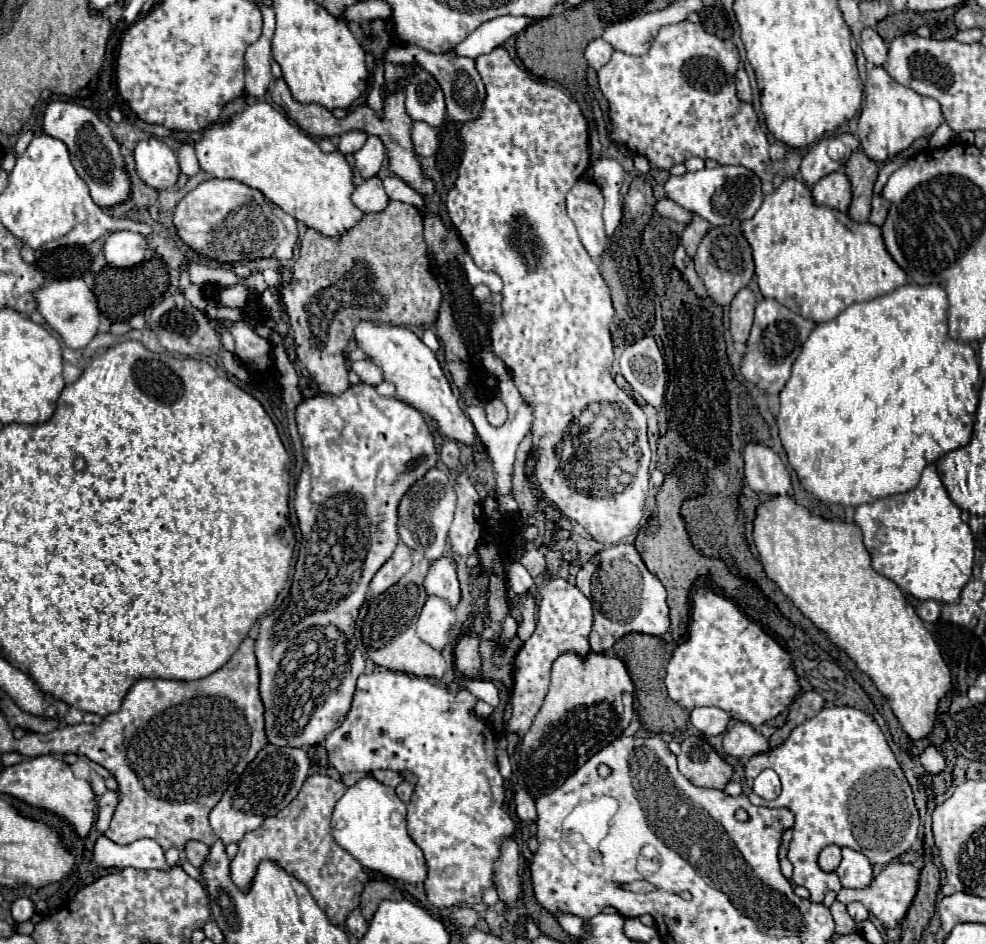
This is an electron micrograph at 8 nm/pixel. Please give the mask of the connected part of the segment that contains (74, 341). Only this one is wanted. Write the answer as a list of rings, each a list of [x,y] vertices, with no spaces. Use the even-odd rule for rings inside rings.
[[[49,279],[39,289],[33,291],[37,311],[43,315],[47,325],[61,335],[63,343],[69,349],[83,349],[97,335],[99,327],[99,309],[93,291],[83,279]]]

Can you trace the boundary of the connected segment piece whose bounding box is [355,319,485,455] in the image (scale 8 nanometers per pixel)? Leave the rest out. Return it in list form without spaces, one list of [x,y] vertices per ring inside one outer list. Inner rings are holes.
[[[363,319],[355,327],[355,341],[357,345],[365,351],[367,359],[375,363],[381,371],[385,381],[393,383],[395,397],[401,399],[403,403],[415,407],[423,415],[429,415],[439,423],[439,429],[443,435],[447,435],[453,441],[459,441],[463,445],[469,445],[473,453],[477,455],[479,451],[485,451],[475,437],[475,427],[469,421],[469,417],[461,411],[457,397],[451,391],[451,385],[445,377],[445,373],[439,367],[439,361],[435,353],[411,331],[393,323],[377,323],[371,319]]]

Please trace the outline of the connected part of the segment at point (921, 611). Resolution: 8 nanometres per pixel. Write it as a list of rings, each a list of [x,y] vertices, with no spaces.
[[[933,599],[921,601],[921,603],[917,605],[917,615],[919,615],[923,621],[927,621],[927,623],[935,623],[935,621],[939,619],[939,613],[941,613],[941,607],[939,607],[939,603],[933,601]]]

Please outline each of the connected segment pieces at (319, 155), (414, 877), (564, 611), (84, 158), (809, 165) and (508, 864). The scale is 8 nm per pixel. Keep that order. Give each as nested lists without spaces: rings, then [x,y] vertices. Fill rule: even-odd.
[[[265,101],[249,103],[227,123],[207,125],[201,129],[201,139],[195,141],[193,147],[205,173],[217,179],[235,179],[259,189],[285,213],[327,237],[351,229],[363,217],[363,211],[351,203],[351,193],[355,191],[353,171],[343,153],[323,153],[285,113]]]
[[[371,773],[351,785],[337,801],[331,827],[335,841],[345,851],[349,851],[363,867],[411,885],[425,883],[427,863],[423,851],[407,833],[405,803],[395,795],[395,789],[383,785]]]
[[[551,579],[539,591],[539,619],[535,633],[521,645],[513,663],[513,689],[511,689],[511,717],[507,721],[507,731],[519,737],[529,731],[537,711],[549,689],[549,675],[553,661],[563,653],[575,653],[581,659],[589,655],[589,633],[593,623],[591,601],[565,579]]]
[[[53,101],[47,105],[43,115],[43,131],[67,145],[77,175],[87,183],[91,199],[101,209],[117,207],[131,197],[131,179],[125,171],[125,159],[119,151],[119,143],[115,141],[109,125],[103,123],[95,111],[67,101]]]
[[[819,141],[801,161],[799,173],[801,179],[807,187],[813,187],[821,177],[833,173],[833,171],[841,171],[841,163],[835,163],[829,155],[827,155],[827,141]]]
[[[513,837],[501,843],[501,855],[493,865],[493,885],[499,893],[499,899],[505,901],[509,907],[519,897],[519,845]]]

